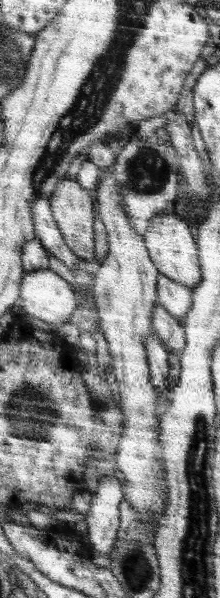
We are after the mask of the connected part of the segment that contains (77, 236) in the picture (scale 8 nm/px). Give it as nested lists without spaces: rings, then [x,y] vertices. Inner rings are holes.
[[[63,179],[50,196],[50,205],[67,246],[81,260],[93,260],[93,200],[75,179]]]

